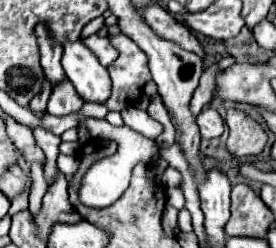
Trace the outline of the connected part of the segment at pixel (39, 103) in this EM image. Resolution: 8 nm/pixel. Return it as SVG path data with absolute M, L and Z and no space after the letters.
M45 82L45 84L43 84L43 90L41 90L41 96L37 96L35 100L31 100L31 104L29 104L31 112L35 112L35 114L43 114L43 112L47 110L49 94L51 94L51 90L49 90L49 84Z

